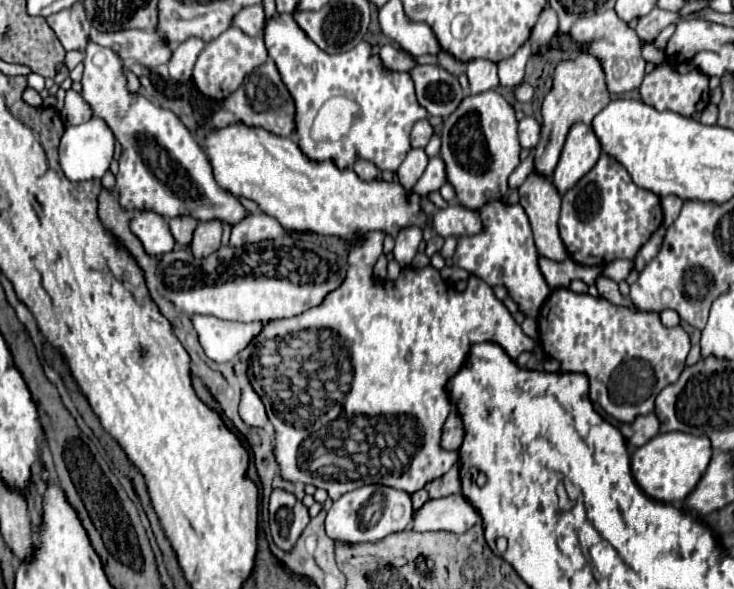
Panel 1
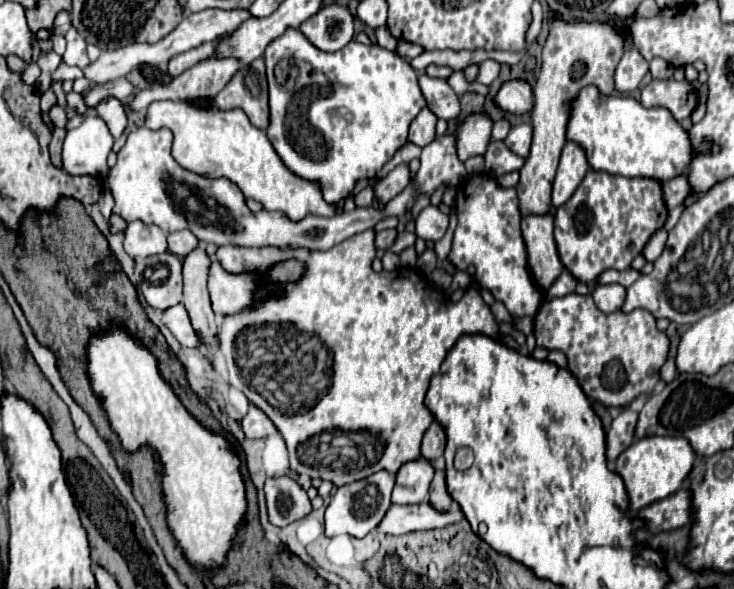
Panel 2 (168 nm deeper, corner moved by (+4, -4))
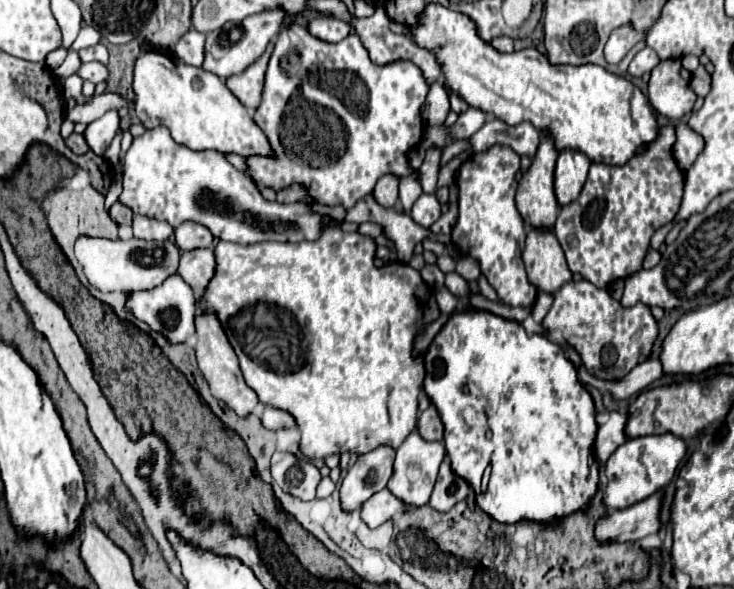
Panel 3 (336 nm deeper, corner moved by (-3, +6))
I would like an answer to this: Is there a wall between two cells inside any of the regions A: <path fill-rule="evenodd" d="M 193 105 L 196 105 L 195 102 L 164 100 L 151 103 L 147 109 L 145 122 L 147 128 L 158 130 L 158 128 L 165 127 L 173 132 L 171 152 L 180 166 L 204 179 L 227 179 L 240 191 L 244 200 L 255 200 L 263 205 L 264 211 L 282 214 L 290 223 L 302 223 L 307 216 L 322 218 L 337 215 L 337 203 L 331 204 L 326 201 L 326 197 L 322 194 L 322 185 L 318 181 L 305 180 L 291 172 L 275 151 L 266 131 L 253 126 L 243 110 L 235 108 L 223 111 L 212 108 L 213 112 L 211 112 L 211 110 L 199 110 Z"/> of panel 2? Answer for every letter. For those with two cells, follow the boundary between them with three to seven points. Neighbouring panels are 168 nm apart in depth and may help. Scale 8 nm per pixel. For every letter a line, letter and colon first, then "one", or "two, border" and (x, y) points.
A: one

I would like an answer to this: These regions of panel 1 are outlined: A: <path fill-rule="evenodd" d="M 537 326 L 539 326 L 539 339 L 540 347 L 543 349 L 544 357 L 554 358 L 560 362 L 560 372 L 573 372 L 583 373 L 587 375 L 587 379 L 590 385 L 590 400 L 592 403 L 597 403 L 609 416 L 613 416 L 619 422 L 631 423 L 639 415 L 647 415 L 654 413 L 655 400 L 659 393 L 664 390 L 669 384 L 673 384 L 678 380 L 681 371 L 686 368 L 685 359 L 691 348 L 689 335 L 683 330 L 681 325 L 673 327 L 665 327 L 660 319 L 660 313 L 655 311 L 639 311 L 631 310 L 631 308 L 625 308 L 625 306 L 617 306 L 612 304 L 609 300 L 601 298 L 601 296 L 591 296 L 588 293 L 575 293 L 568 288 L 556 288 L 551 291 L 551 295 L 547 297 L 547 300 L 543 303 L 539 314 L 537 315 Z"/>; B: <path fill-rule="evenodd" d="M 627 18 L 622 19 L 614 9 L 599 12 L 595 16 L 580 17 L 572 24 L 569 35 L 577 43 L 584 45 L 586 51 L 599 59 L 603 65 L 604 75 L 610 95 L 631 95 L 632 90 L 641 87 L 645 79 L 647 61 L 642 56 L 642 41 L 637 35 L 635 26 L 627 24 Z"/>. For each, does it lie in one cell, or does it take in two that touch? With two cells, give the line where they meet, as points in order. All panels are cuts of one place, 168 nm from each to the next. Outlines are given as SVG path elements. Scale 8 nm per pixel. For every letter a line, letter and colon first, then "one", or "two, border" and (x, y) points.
A: one
B: one

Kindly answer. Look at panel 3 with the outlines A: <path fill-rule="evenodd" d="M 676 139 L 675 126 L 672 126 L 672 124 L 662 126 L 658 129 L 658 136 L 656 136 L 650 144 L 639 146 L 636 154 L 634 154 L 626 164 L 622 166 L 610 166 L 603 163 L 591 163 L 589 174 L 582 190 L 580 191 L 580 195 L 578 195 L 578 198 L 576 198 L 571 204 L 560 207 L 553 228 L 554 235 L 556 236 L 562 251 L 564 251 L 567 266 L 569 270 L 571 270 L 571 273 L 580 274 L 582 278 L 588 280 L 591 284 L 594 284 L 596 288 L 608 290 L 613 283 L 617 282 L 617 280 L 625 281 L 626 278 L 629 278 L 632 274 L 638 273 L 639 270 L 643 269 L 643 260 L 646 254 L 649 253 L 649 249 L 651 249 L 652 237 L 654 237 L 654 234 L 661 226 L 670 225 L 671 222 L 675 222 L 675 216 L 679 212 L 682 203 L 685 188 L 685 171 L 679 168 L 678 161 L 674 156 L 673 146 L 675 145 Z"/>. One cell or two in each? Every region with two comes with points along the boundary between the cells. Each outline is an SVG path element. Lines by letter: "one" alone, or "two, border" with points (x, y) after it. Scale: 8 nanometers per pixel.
A: one

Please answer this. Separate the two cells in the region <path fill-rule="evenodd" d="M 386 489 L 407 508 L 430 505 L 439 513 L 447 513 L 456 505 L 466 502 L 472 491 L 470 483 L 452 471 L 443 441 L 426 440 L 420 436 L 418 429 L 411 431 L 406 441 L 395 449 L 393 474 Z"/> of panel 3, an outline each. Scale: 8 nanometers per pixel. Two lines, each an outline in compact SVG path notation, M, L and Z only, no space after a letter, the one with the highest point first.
M414 429L406 441L395 449L393 474L387 482L386 489L394 494L394 497L399 498L407 508L429 505L439 468L445 456L446 449L443 441L426 440L420 436L418 429Z
M445 456L439 468L429 505L439 513L447 513L456 505L466 502L471 491L470 483L452 471L451 460Z

